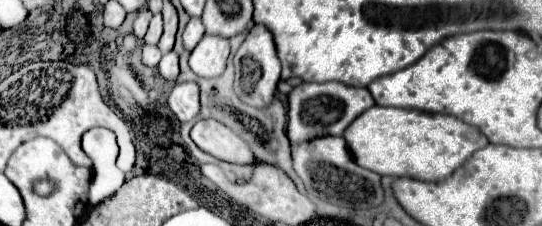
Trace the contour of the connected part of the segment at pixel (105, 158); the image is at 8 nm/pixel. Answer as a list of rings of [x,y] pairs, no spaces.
[[[95,127],[89,129],[83,135],[83,151],[91,157],[93,169],[115,169],[115,159],[117,159],[117,141],[115,133],[105,129],[105,127]]]

